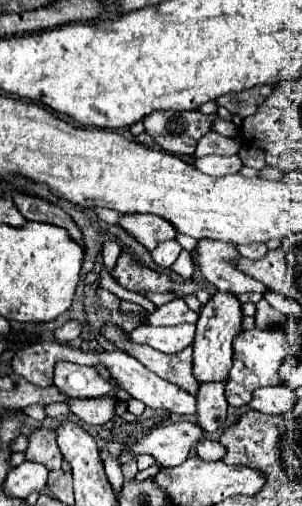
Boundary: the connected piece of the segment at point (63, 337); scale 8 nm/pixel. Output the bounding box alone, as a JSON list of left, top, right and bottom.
[54,322,82,344]

